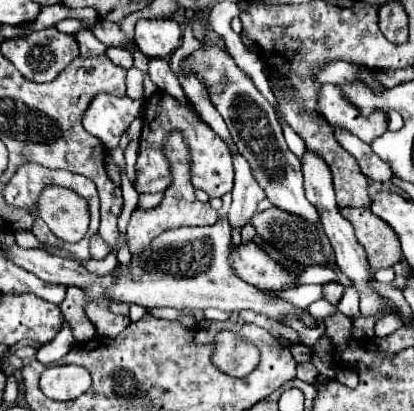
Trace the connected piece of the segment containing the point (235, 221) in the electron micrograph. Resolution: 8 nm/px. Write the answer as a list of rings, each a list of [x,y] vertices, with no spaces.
[[[241,155],[233,157],[235,165],[235,187],[233,187],[233,203],[229,209],[229,223],[231,227],[241,227],[247,219],[255,215],[255,207],[261,199],[265,199],[265,192],[257,185],[251,175],[251,167]]]

